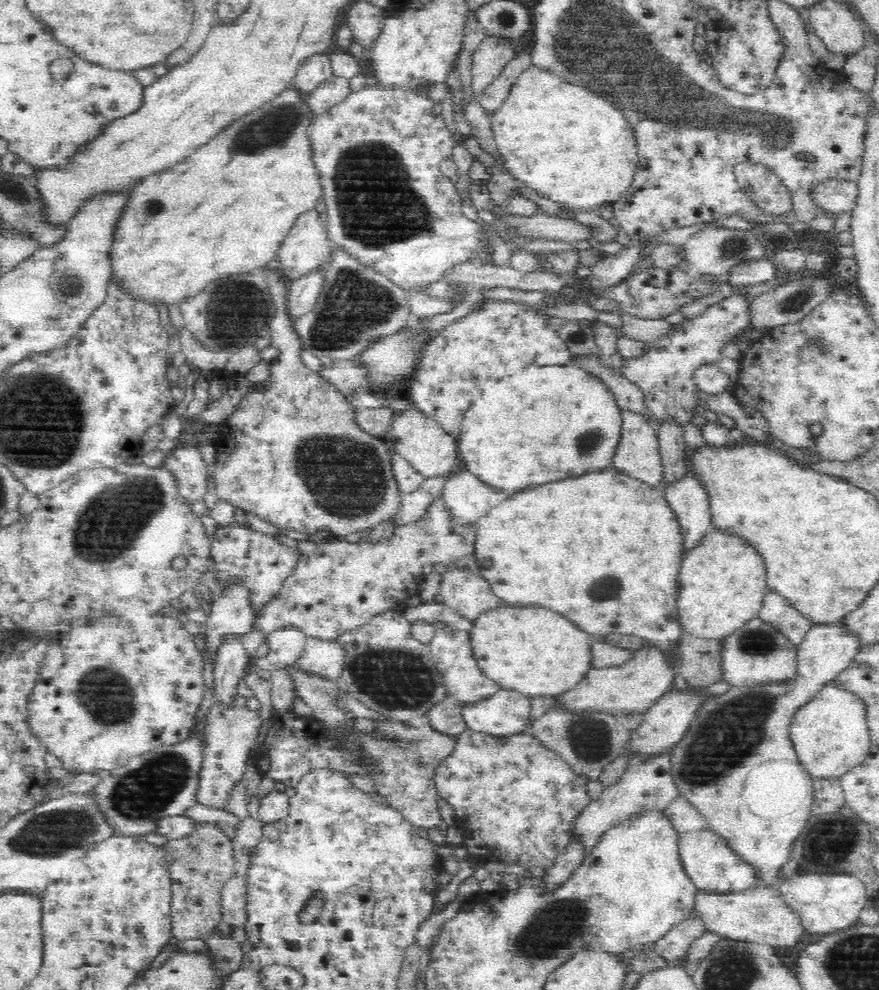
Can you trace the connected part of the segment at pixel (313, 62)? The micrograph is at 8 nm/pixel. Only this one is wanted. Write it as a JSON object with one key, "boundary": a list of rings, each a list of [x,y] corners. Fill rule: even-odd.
{"boundary":[[[323,53],[309,56],[293,78],[294,88],[298,88],[304,95],[318,86],[323,86],[326,80],[333,78],[333,70],[329,55]]]}

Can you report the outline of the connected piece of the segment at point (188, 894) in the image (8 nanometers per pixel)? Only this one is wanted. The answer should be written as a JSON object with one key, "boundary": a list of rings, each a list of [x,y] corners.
{"boundary":[[[201,822],[192,835],[172,841],[165,846],[172,860],[172,932],[178,940],[194,940],[195,938],[210,938],[216,934],[221,920],[219,890],[230,878],[234,866],[233,842],[224,829],[216,823]]]}

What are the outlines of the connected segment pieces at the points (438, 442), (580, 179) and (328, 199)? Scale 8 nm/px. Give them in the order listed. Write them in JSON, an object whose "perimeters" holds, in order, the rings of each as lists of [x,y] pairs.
{"perimeters":[[[[417,408],[393,413],[390,425],[382,431],[382,440],[424,478],[438,475],[447,477],[458,462],[457,439],[446,432],[437,420],[426,416]]],[[[530,65],[515,78],[506,100],[490,117],[496,150],[504,168],[519,185],[536,189],[542,198],[562,208],[598,213],[602,204],[616,202],[632,182],[639,157],[633,130],[624,116],[612,108],[610,101],[606,102],[586,88],[572,86],[550,72]]],[[[370,81],[368,85],[360,88],[360,90],[351,92],[342,102],[335,104],[327,111],[318,114],[318,116],[313,120],[312,126],[309,128],[309,135],[310,140],[312,141],[313,161],[320,173],[322,189],[324,189],[322,200],[325,203],[324,213],[327,218],[325,232],[327,233],[328,241],[339,251],[340,248],[342,248],[344,253],[356,259],[358,263],[383,274],[401,290],[404,290],[408,296],[422,293],[424,288],[428,288],[428,286],[436,284],[436,282],[440,282],[440,279],[446,279],[448,274],[451,274],[459,264],[473,260],[474,256],[480,252],[480,240],[482,240],[482,238],[490,238],[490,240],[496,239],[497,231],[499,231],[500,228],[503,229],[503,225],[513,226],[513,228],[517,228],[523,236],[538,240],[562,240],[569,243],[576,243],[578,241],[589,240],[592,237],[592,231],[588,226],[579,224],[573,219],[562,219],[556,217],[556,215],[546,214],[544,212],[520,217],[501,212],[496,207],[494,208],[493,214],[500,214],[499,221],[496,221],[491,214],[489,214],[488,217],[490,224],[494,227],[493,234],[486,232],[484,227],[478,224],[477,221],[467,218],[462,212],[462,199],[458,196],[458,190],[456,190],[448,176],[445,176],[440,171],[440,163],[447,156],[452,154],[453,141],[451,134],[442,118],[440,103],[436,103],[428,98],[423,89],[412,90],[412,88],[408,88],[407,84],[386,86],[382,83],[378,83],[378,81]]]]}

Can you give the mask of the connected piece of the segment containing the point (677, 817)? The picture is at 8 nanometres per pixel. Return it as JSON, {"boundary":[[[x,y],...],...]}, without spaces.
{"boundary":[[[680,794],[670,801],[665,811],[679,833],[709,828],[708,821]]]}

